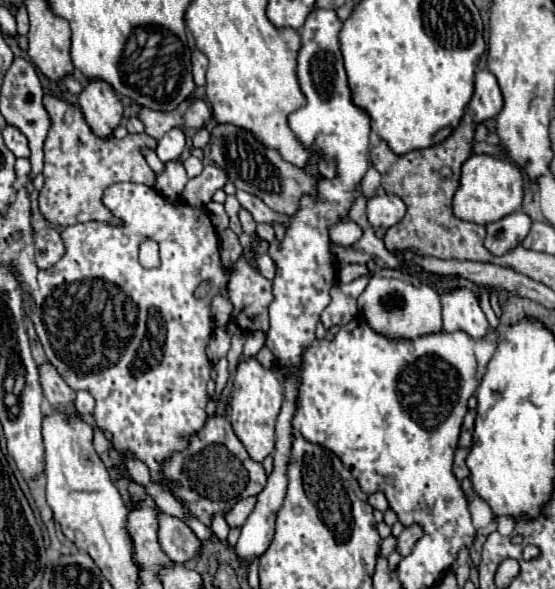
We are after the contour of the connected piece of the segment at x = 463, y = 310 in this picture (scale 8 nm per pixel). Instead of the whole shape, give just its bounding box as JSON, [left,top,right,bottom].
[440,287,488,339]

